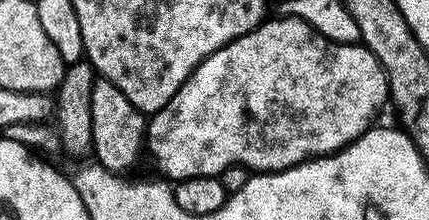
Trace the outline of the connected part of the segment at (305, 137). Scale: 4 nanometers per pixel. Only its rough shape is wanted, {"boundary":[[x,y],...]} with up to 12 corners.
{"boundary":[[263,21],[149,116],[170,181],[287,171],[369,131],[364,45]]}

